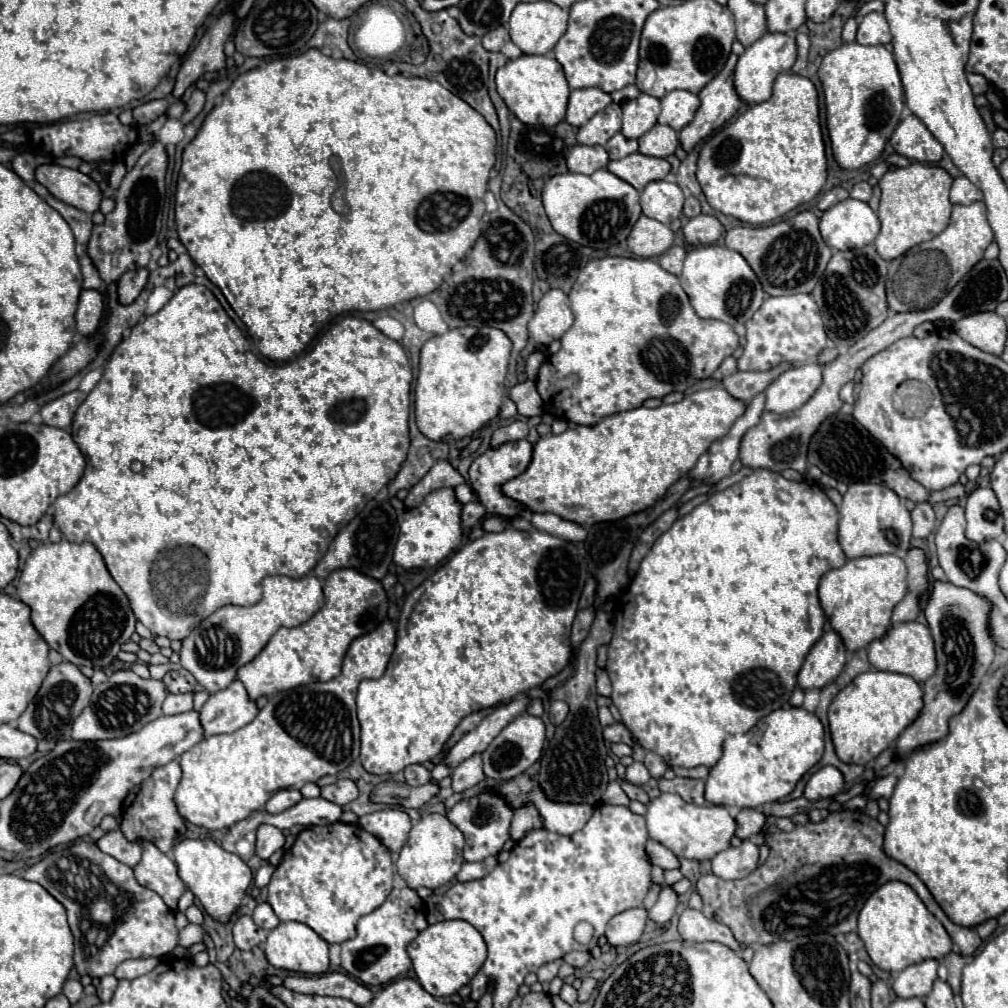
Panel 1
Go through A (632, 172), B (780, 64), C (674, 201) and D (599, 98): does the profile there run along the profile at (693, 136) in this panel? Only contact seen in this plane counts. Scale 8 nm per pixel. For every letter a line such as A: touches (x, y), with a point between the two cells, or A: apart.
A: apart
B: touches (733, 83)
C: apart
D: apart

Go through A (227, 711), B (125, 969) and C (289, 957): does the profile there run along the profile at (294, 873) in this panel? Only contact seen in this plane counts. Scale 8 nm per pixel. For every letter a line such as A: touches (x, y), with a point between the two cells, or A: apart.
A: apart
B: apart
C: touches (308, 926)

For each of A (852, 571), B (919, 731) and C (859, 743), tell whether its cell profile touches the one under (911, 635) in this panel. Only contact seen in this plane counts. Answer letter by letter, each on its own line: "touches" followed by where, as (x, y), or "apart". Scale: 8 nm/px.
A: touches (879, 638)
B: touches (934, 653)
C: touches (898, 672)

